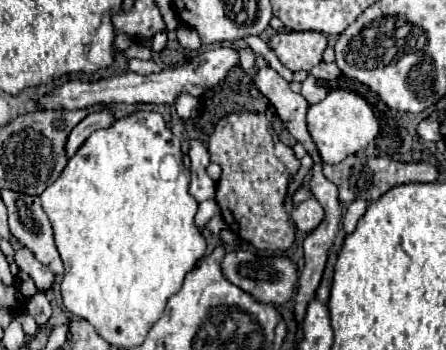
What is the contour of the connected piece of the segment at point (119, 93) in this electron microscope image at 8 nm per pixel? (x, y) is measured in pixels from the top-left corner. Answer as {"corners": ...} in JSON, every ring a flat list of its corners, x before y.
{"corners":[[216,47,196,56,190,61,190,65,176,65,170,69,164,69,158,75,138,75,138,73,126,73,112,79,102,79,94,83,82,83,82,81,68,81,66,85,54,89,52,95,38,101,40,109,82,109,92,105,114,105,114,103,150,103,150,105,174,105,176,97,180,93,190,93,194,97,200,97,204,91,212,89,216,83,220,83,226,73,238,63,238,53,230,47]]}

